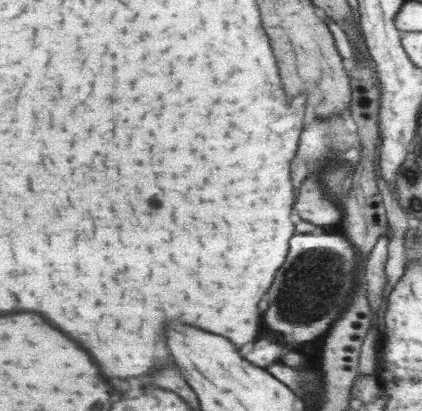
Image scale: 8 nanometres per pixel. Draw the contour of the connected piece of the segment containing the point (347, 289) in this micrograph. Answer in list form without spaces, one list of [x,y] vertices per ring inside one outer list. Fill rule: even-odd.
[[[299,232],[291,241],[285,268],[277,274],[277,284],[269,290],[271,308],[265,320],[273,333],[297,350],[304,342],[327,336],[357,289],[357,259],[356,247],[342,233]]]

